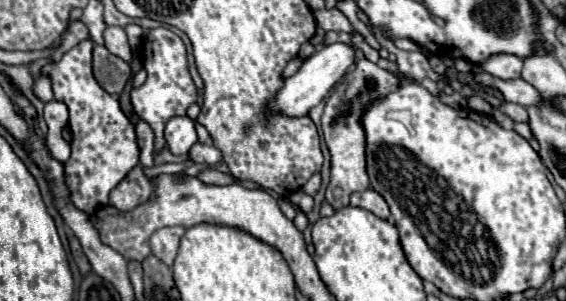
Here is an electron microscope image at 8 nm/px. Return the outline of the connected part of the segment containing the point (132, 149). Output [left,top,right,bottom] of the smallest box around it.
[42,39,140,215]

